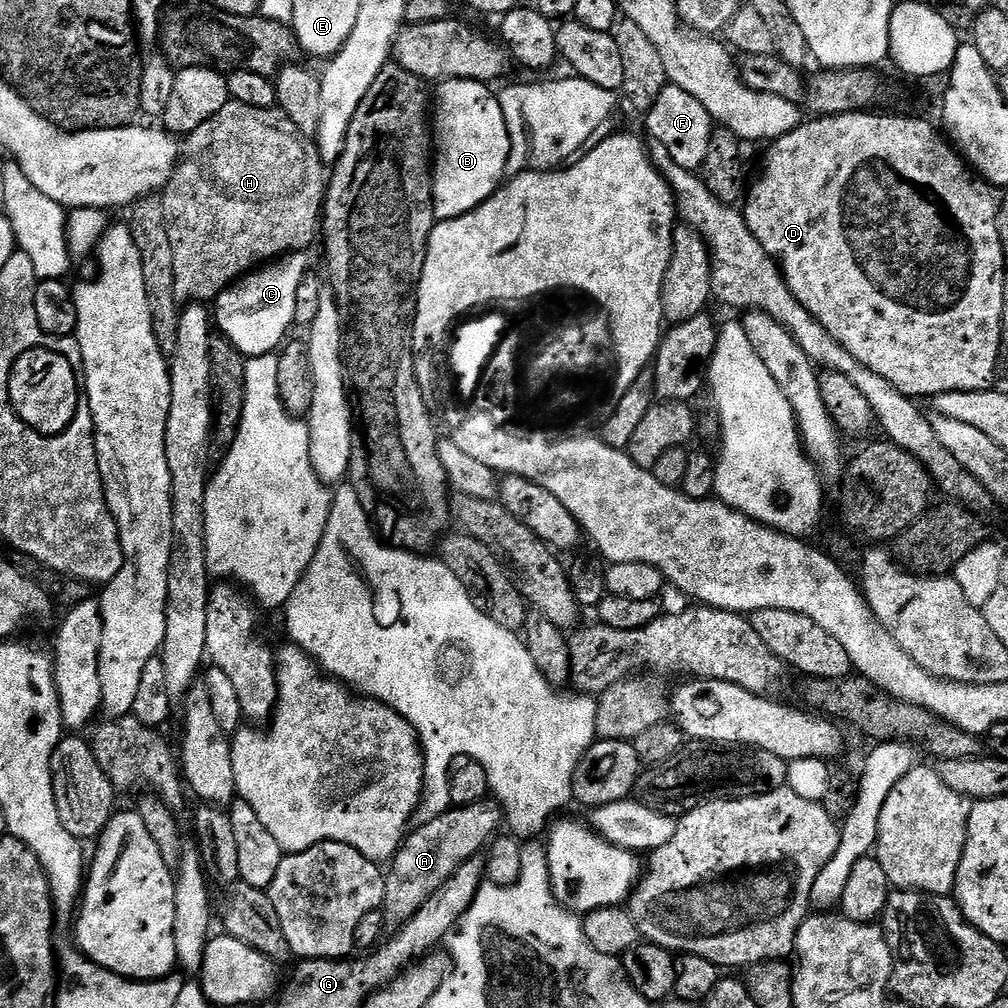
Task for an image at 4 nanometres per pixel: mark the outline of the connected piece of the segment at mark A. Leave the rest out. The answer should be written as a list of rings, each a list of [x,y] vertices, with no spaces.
[[[489,798],[470,806],[449,807],[438,818],[413,827],[392,857],[392,869],[387,869],[384,877],[382,911],[385,925],[389,929],[399,930],[410,918],[414,918],[414,914],[418,914],[418,910],[422,910],[422,906],[426,906],[426,902],[430,902],[430,898],[442,890],[462,862],[481,855],[487,849],[493,837],[501,831],[500,819],[505,819],[505,816],[503,807],[495,799]]]

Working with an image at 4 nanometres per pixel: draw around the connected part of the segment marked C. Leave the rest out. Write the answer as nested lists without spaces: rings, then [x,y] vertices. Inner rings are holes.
[[[307,251],[289,252],[251,272],[241,276],[235,284],[229,286],[225,292],[220,293],[214,301],[214,324],[219,335],[225,336],[244,357],[266,355],[275,353],[285,343],[289,335],[288,327],[294,324],[294,297],[298,291],[302,278],[309,275]]]

